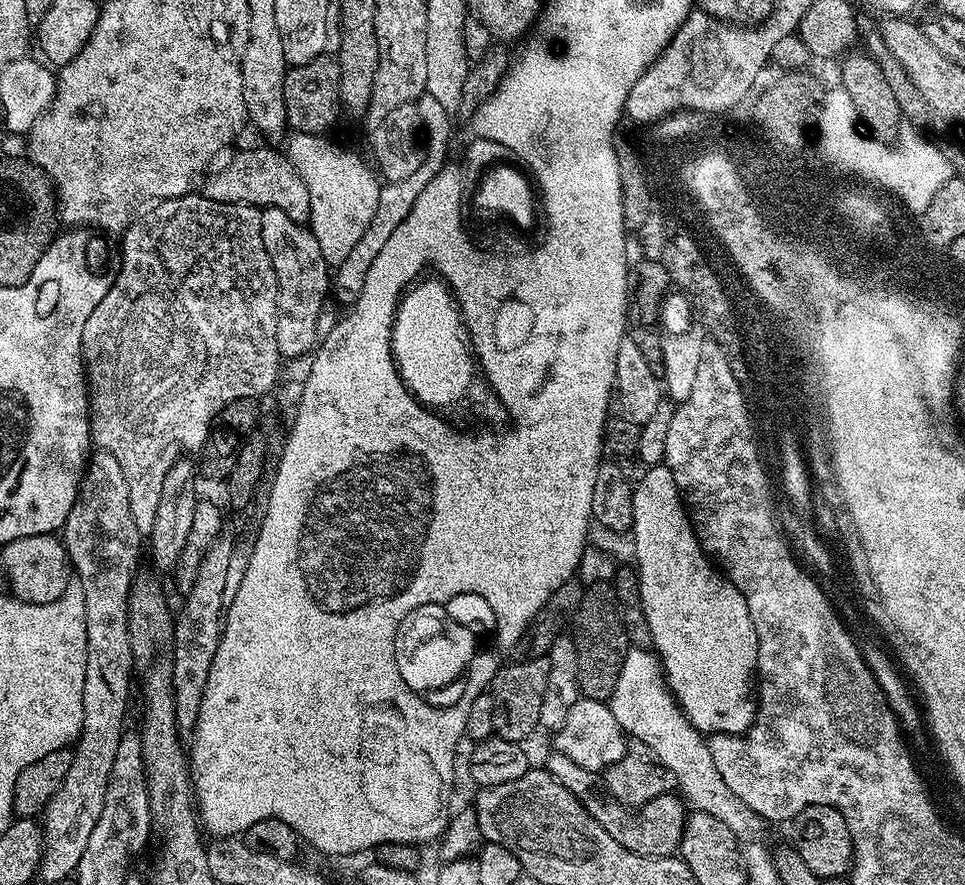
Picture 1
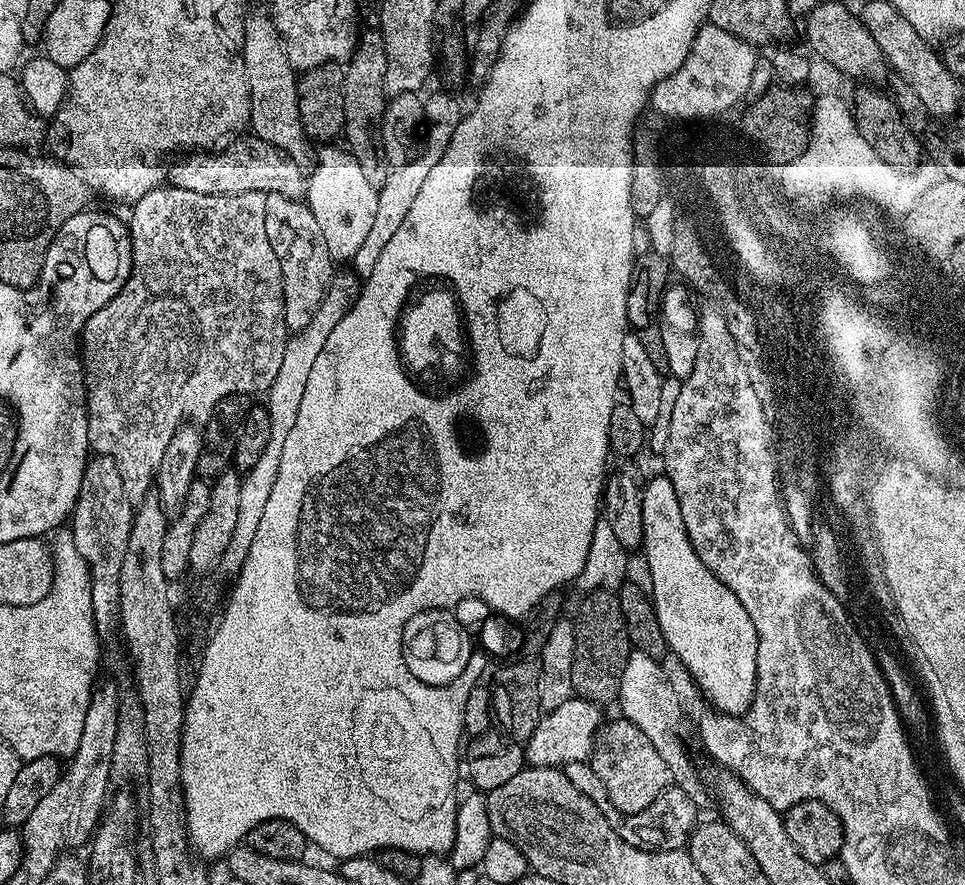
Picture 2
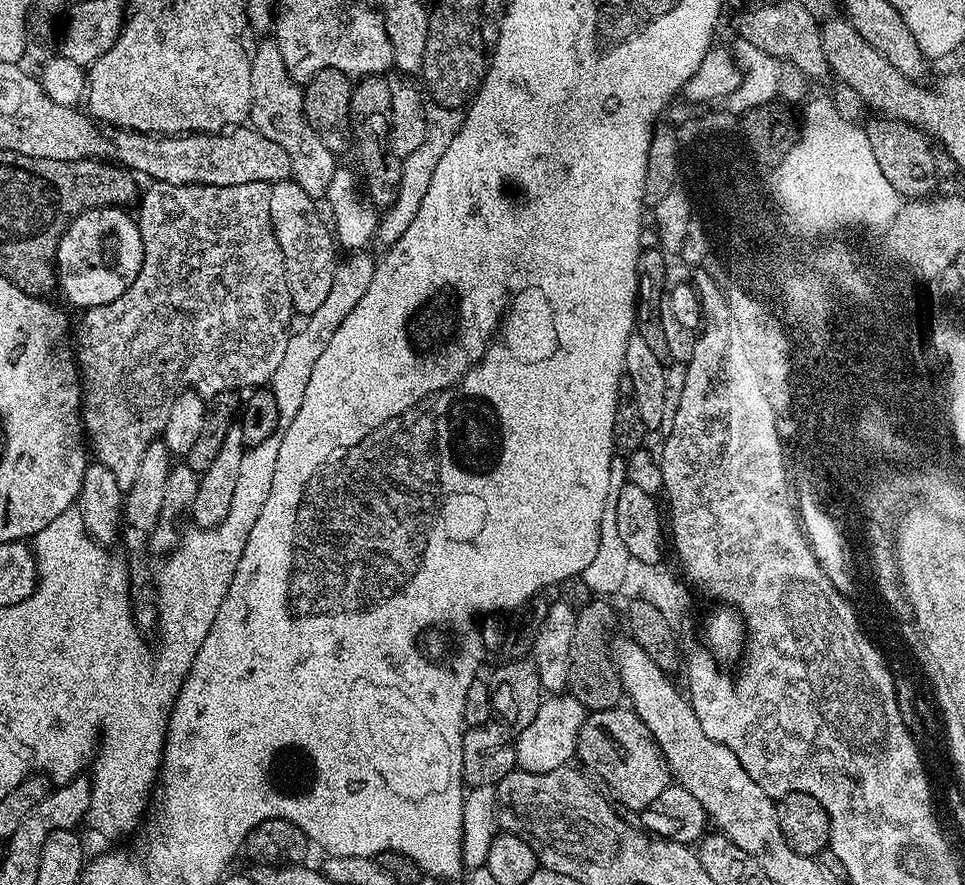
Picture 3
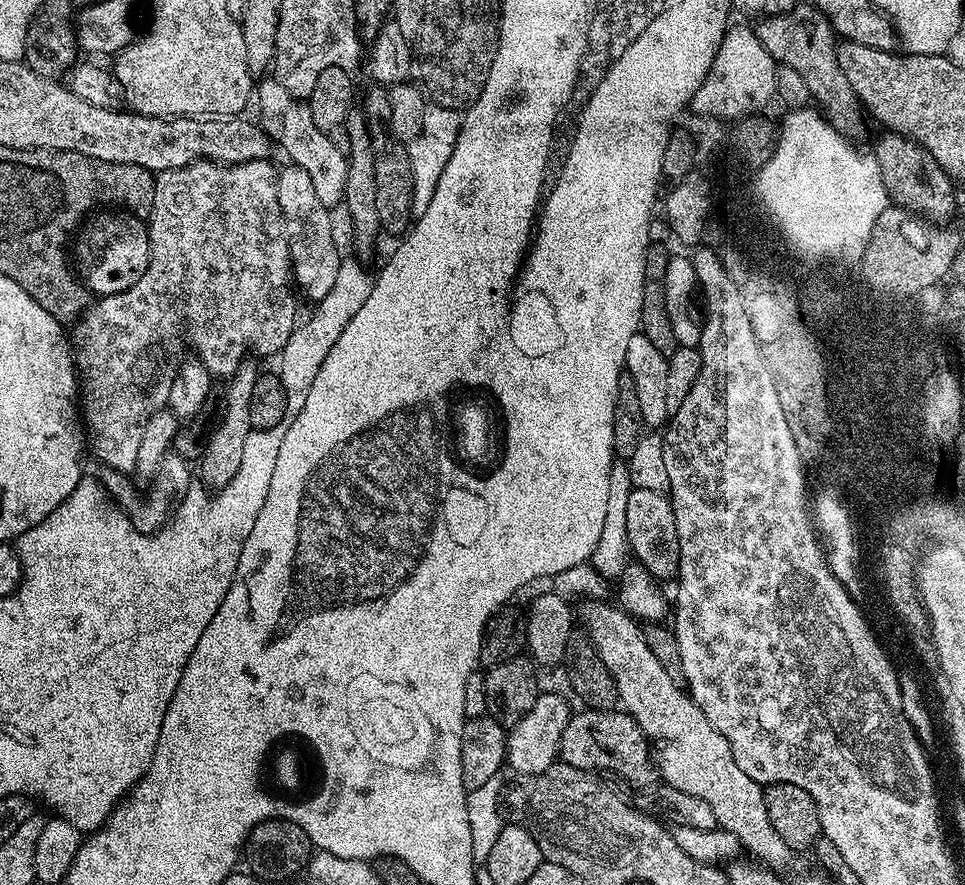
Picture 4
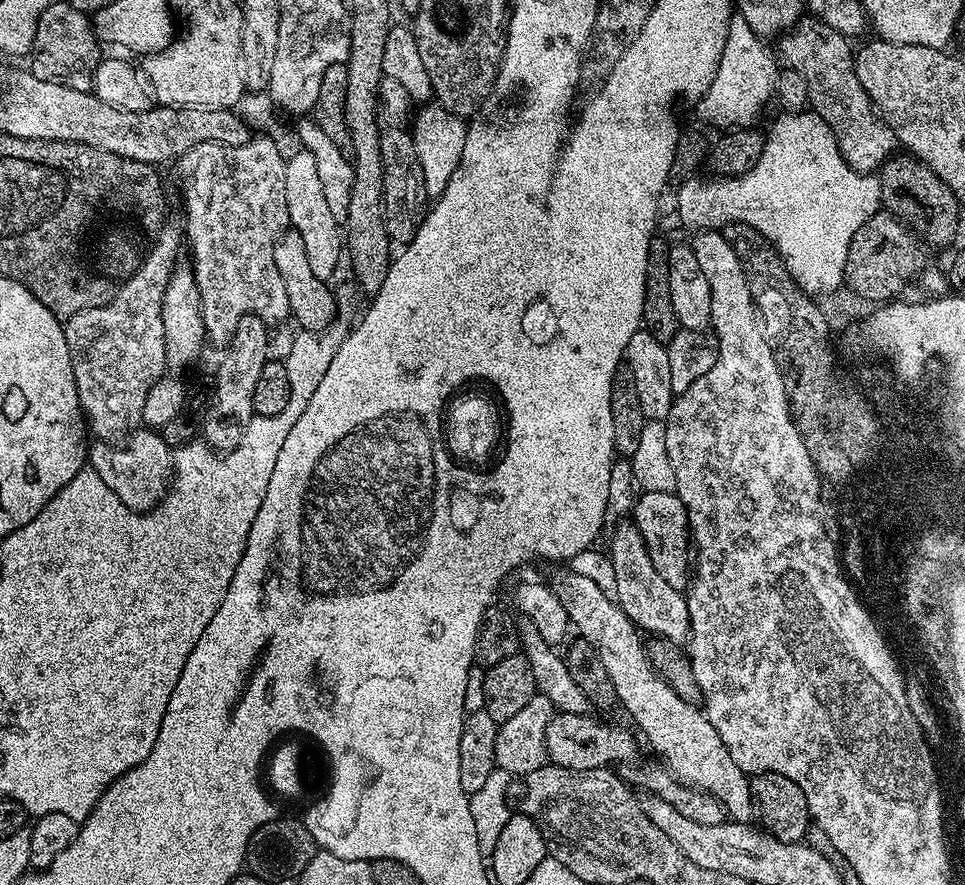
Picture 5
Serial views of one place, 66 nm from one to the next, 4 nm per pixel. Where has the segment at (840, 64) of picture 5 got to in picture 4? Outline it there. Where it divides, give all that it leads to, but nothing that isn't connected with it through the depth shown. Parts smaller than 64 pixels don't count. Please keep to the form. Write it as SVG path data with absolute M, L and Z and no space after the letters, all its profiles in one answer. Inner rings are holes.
M797 2L789 12L763 17L754 29L762 46L773 56L777 65L793 67L805 80L811 99L819 105L824 117L836 130L849 138L857 138L856 136L863 134L866 116L850 82L846 82L846 74L842 74L842 66L838 66L836 31L828 17L818 11L815 3Z

